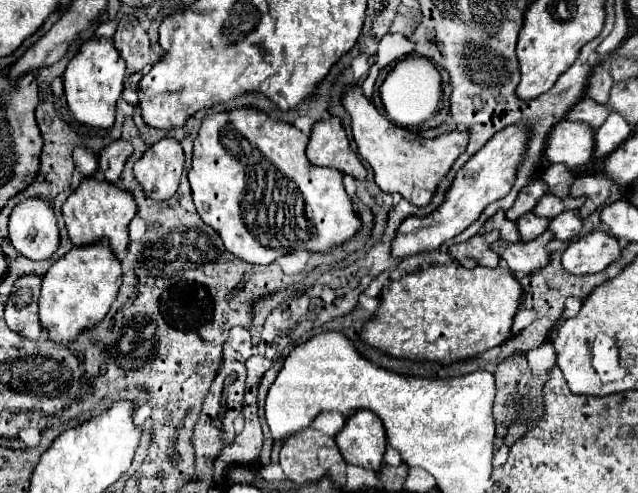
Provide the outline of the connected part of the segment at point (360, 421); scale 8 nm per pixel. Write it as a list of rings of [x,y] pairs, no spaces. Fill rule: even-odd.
[[[360,410],[336,434],[336,444],[348,464],[380,470],[386,452],[386,432],[380,418],[374,418],[368,410]]]

